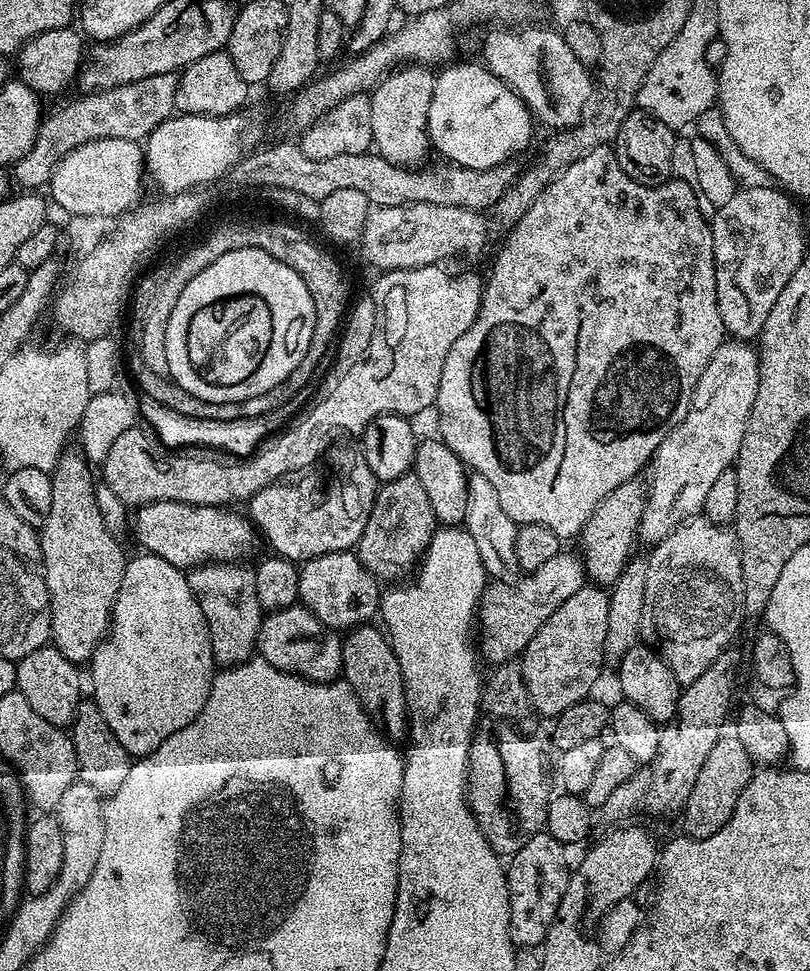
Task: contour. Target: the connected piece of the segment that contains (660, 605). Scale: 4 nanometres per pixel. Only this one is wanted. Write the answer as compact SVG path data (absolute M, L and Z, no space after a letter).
M701 514L678 525L651 552L652 557L648 556L646 560L648 573L640 635L659 652L670 666L674 678L683 686L702 678L708 667L735 641L732 639L740 628L744 606L740 542L731 527L710 522Z

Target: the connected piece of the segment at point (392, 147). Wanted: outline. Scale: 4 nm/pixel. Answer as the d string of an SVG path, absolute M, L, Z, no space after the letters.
M405 63L392 69L384 79L376 83L370 93L370 130L372 143L379 156L405 166L420 166L429 159L428 111L435 81L431 67Z

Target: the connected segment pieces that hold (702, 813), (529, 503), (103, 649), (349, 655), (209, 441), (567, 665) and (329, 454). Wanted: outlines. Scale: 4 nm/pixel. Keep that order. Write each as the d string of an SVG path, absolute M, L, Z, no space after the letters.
M735 734L721 735L698 774L698 782L694 782L694 790L690 790L690 798L684 803L683 835L701 840L710 838L710 834L718 834L718 830L730 822L730 814L734 814L734 806L738 806L738 798L742 798L742 790L746 790L753 771L754 761L750 754L746 754L746 746L738 742Z
M605 146L590 150L586 158L578 158L570 170L554 178L554 182L542 190L534 206L522 214L519 222L511 225L509 232L512 233L505 238L488 280L486 276L483 281L480 309L470 330L466 330L466 334L450 346L450 354L446 354L434 411L440 422L439 439L454 450L473 473L482 475L494 486L502 509L517 526L537 524L554 530L561 538L579 537L599 503L627 480L639 477L649 467L661 442L677 428L682 418L686 418L702 370L710 366L710 358L714 358L718 346L726 340L722 314L718 310L712 225L704 211L686 182L675 178L658 186L634 182L634 178L618 166L615 151Z
M139 554L127 561L121 588L113 602L111 628L93 653L91 699L102 710L106 726L114 730L114 738L133 757L153 752L170 734L182 730L206 706L218 665L210 646L210 630L202 614L202 606L194 598L188 577L170 562L151 554Z
M371 623L361 624L343 637L342 678L351 686L365 712L382 729L383 735L392 742L403 741L408 730L408 707L402 666L398 666L398 658L387 635L379 627L372 627Z
M311 387L303 388L301 392L294 394L294 398L290 398L290 402L278 406L278 410L270 410L270 414L258 414L258 418L234 418L233 420L186 418L186 414L178 414L178 410L170 410L170 406L162 406L162 402L154 402L154 398L146 395L139 397L138 412L152 435L168 448L215 450L232 458L243 458L249 456L266 437L275 436L281 428L295 420L296 415L310 403L313 395Z
M585 586L578 590L578 594L570 594L546 622L530 638L525 646L520 669L526 682L526 690L530 694L533 709L541 717L555 718L562 714L562 710L570 710L578 702L589 699L593 695L592 687L600 680L600 671L606 668L603 643L606 642L607 612L609 593L600 586Z
M329 447L323 453L323 464L320 476L304 474L287 482L271 484L247 501L248 519L275 555L303 562L322 554L346 552L359 544L362 530L366 530L366 518L370 518L374 506L378 487L376 475L366 466L359 447Z

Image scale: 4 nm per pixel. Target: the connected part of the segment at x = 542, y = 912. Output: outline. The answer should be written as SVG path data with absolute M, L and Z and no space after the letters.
M547 830L534 834L522 850L510 857L506 864L510 890L510 934L516 948L536 948L543 945L546 934L558 914L562 894L570 875L570 863L565 845L558 842Z

